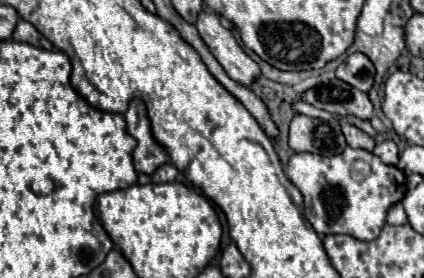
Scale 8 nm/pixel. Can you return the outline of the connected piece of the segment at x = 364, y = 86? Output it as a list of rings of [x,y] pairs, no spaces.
[[[352,53],[348,59],[336,69],[336,77],[350,83],[360,91],[370,91],[374,83],[374,65],[364,53]]]

